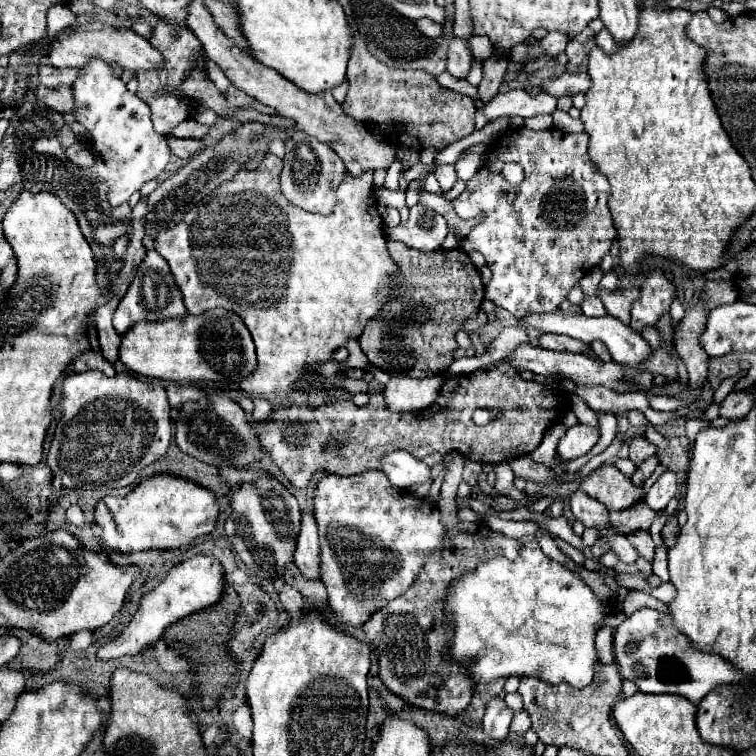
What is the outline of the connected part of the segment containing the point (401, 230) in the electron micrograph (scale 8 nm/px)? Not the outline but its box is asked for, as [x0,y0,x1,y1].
[387,205,449,251]

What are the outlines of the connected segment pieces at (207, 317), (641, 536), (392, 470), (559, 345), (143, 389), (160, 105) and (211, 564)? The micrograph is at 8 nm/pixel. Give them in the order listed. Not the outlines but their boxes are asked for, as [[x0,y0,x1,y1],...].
[[119,309,257,385],[627,531,655,559],[381,451,431,489],[537,335,589,353],[47,371,171,491],[135,19,203,135],[97,557,223,661]]

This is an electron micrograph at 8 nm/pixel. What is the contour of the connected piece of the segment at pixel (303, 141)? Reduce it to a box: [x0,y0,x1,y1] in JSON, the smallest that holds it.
[281,131,347,213]

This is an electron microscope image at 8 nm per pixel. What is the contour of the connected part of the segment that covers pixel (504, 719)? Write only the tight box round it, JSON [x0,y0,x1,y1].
[483,697,513,741]

